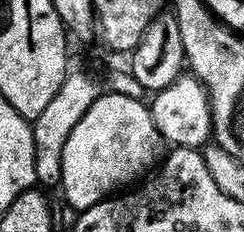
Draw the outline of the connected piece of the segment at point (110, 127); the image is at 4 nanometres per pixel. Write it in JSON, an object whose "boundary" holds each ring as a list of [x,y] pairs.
{"boundary":[[[103,93],[78,124],[74,124],[62,150],[60,186],[65,200],[73,206],[73,211],[79,212],[98,204],[117,188],[139,183],[161,161],[160,145],[160,130],[154,124],[151,109],[143,101]]]}

